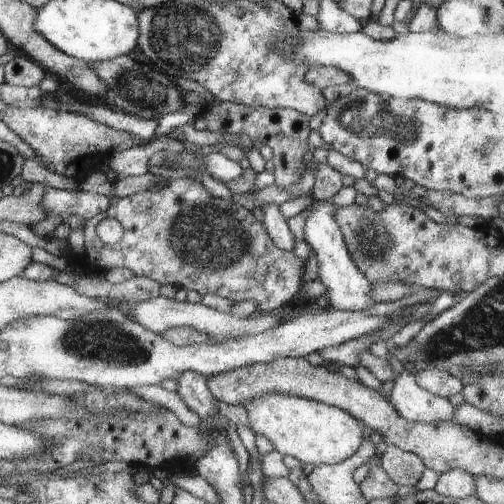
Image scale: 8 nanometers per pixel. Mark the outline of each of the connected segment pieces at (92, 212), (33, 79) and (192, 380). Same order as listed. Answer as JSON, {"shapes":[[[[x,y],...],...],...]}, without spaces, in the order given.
{"shapes":[[[[46,188],[42,197],[42,208],[46,211],[47,217],[57,214],[63,217],[62,222],[71,214],[76,214],[82,221],[87,221],[103,213],[110,204],[110,198],[96,193],[77,190],[56,190]]],[[[24,54],[16,55],[4,66],[4,82],[15,87],[31,87],[39,84],[46,73],[33,59]]],[[[186,371],[178,375],[175,392],[191,411],[198,414],[201,420],[211,414],[217,414],[217,402],[212,398],[206,384],[206,378],[199,373]]]]}

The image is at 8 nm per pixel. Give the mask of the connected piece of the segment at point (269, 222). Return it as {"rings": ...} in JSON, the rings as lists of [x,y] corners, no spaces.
{"rings":[[[263,202],[263,207],[258,209],[257,214],[272,244],[275,244],[277,249],[292,251],[294,237],[289,232],[286,219],[279,212],[279,205],[275,202]]]}

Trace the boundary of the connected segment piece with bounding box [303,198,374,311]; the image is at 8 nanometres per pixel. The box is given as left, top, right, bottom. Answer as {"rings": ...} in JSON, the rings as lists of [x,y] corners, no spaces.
{"rings":[[[312,198],[307,208],[305,222],[303,222],[305,225],[303,226],[303,241],[311,247],[317,257],[318,280],[326,287],[327,306],[339,311],[361,311],[374,304],[368,296],[371,283],[360,274],[346,250],[341,230],[334,220],[335,210],[335,204],[331,198]]]}

